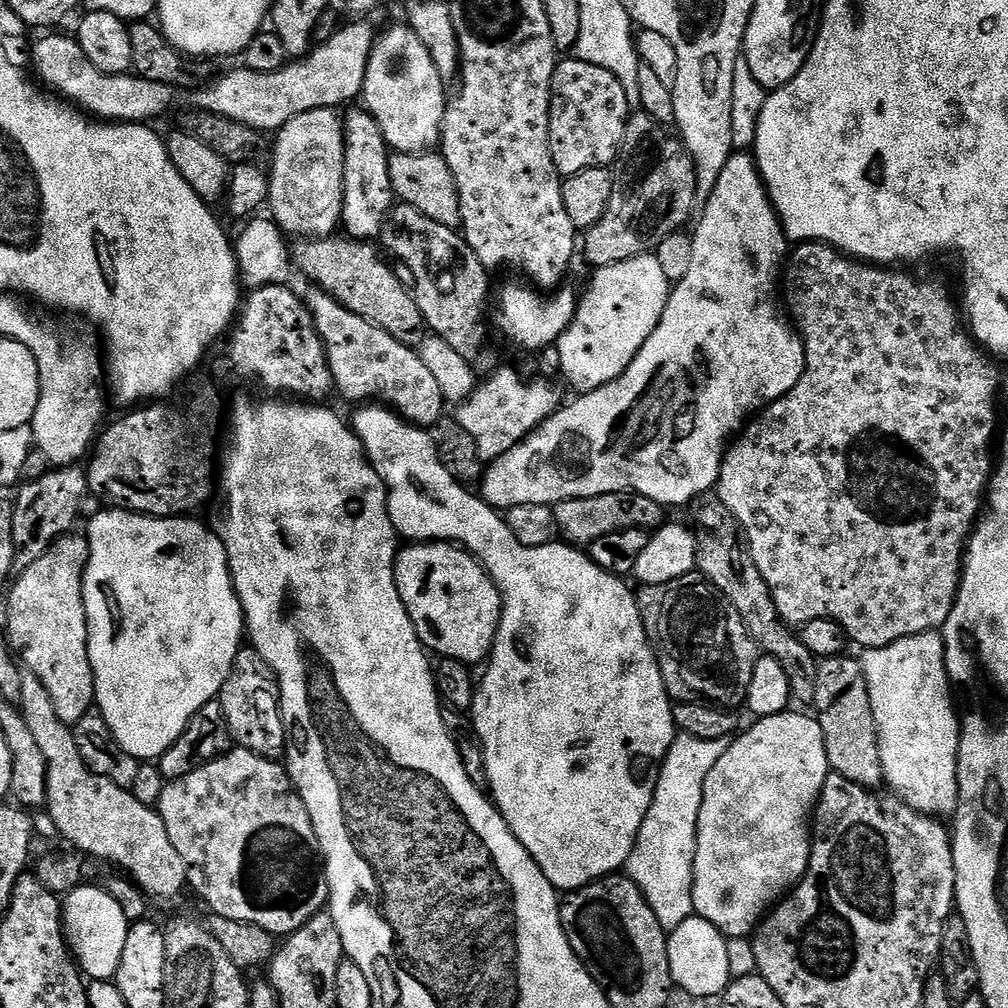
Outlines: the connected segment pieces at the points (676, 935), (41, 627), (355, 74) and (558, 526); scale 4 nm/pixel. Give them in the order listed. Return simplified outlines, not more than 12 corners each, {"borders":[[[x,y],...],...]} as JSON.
{"borders":[[[693,914],[668,936],[666,970],[694,998],[721,997],[727,939]],[[65,534],[7,593],[11,651],[69,726],[96,699],[87,541]],[[353,19],[272,73],[191,93],[257,133],[364,90],[377,29]],[[637,492],[574,498],[552,508],[559,539],[587,546],[611,532],[665,523]]]}

